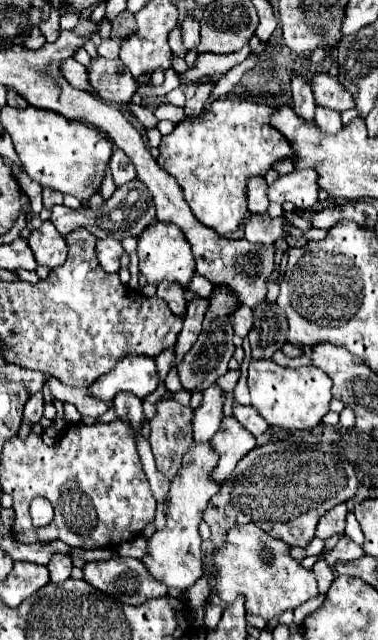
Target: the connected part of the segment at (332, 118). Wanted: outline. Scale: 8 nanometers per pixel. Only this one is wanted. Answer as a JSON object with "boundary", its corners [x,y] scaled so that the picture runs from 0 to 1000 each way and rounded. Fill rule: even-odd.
{"boundary":[[[839,167],[833,192],[849,202],[849,208],[892,208],[907,198],[897,177],[876,173],[876,170],[854,170],[854,167]]]}

